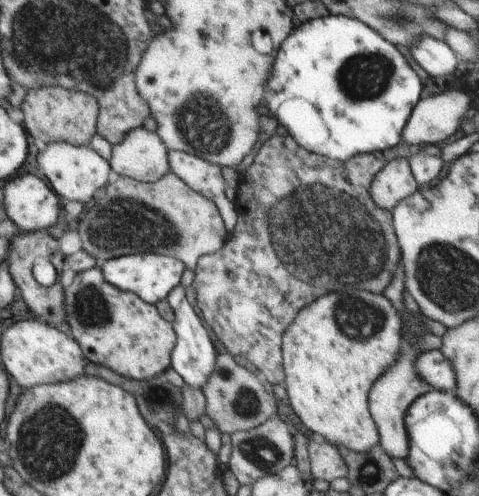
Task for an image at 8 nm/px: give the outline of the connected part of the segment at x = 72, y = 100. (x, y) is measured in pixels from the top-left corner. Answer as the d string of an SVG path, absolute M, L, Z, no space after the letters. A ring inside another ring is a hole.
M47 86L27 89L21 104L24 113L22 122L28 134L46 144L66 141L74 146L88 145L89 140L97 133L97 116L99 102L97 98L84 91L67 89L59 86Z

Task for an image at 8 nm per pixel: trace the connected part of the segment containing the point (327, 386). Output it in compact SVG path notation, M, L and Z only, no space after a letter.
M349 286L344 291L333 291L332 293L322 295L300 310L296 315L296 318L293 318L293 321L284 331L281 351L283 354L283 369L285 370L288 400L292 410L294 410L296 416L300 418L300 422L302 422L310 432L324 438L324 440L337 447L344 445L346 448L359 453L370 450L373 446L379 444L379 432L376 423L372 416L370 416L370 412L368 412L368 390L370 390L370 386L374 384L374 380L376 380L376 378L378 378L389 366L392 366L393 362L396 362L404 342L402 336L403 328L402 319L400 318L398 311L396 311L396 308L383 293L373 293L360 289L359 287Z

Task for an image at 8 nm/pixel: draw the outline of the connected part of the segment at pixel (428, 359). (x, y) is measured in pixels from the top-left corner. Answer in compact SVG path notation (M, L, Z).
M441 350L422 352L416 361L416 370L433 389L456 392L455 368Z

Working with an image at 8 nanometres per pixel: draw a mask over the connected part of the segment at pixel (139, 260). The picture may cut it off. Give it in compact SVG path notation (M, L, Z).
M138 253L111 258L102 264L101 269L106 282L120 290L133 292L144 302L155 305L166 299L172 288L180 282L186 266L169 253Z

